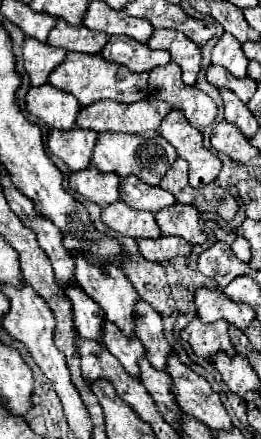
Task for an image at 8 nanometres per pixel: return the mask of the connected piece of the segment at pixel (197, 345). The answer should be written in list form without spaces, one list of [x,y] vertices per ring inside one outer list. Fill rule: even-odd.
[[[195,317],[195,321],[191,321],[191,325],[181,331],[181,339],[185,339],[191,349],[205,359],[211,359],[217,351],[235,355],[227,327],[229,325],[225,321],[213,321],[211,325],[207,325],[205,321],[199,321],[199,317]]]

